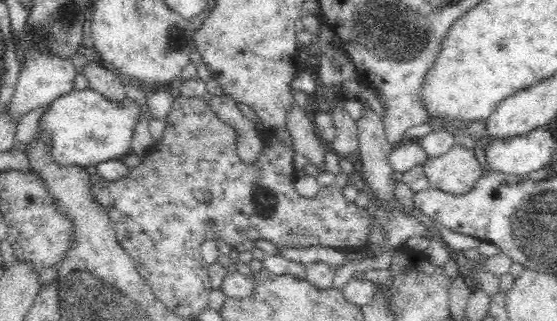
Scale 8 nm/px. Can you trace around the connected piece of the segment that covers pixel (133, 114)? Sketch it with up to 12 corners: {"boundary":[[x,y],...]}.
{"boundary":[[91,88],[47,105],[37,134],[59,166],[131,153],[145,117]]}

